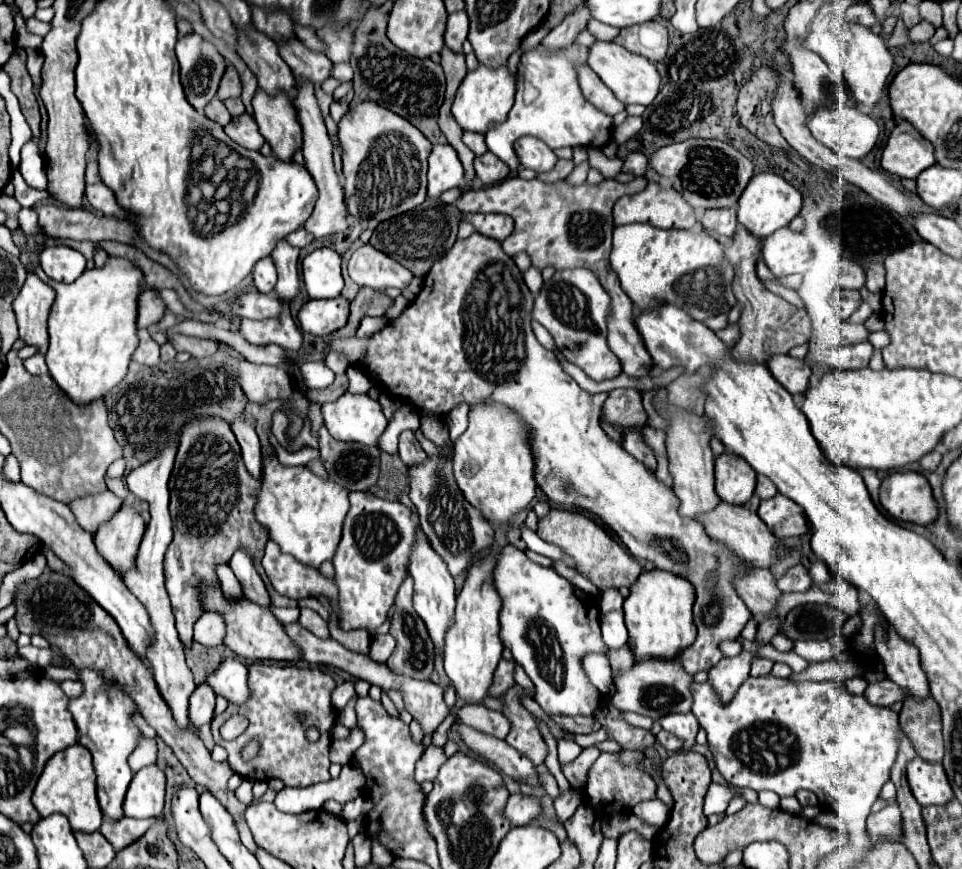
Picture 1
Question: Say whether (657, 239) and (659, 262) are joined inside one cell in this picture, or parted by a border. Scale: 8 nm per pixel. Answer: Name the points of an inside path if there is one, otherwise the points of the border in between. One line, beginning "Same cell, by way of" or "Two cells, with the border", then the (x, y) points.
Same cell, by way of (661, 253)

